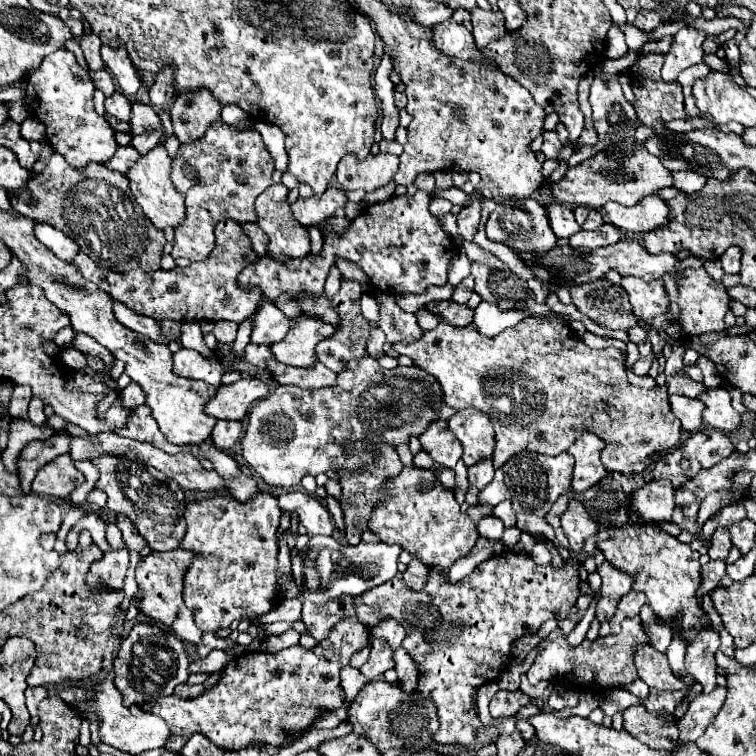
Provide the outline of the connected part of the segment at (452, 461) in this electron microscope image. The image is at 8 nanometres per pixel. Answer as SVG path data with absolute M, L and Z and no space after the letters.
M436 421L432 423L432 427L428 427L428 431L424 431L424 435L420 435L420 443L422 449L432 455L432 459L448 469L454 469L456 463L462 459L462 447L460 441L456 439L456 435L452 435L452 431L448 431L446 421Z

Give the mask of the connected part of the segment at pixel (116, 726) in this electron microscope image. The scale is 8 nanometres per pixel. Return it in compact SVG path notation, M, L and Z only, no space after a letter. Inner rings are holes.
M98 681L96 685L88 687L88 689L66 689L60 691L60 697L70 703L72 701L72 709L78 709L82 715L94 715L96 719L102 719L100 725L100 739L116 749L120 749L122 753L130 753L130 755L140 755L144 751L150 749L160 749L166 747L166 743L172 737L172 731L168 727L168 723L164 723L164 719L160 719L158 715L144 711L140 705L130 705L126 707L122 703L122 695L116 689L116 685L112 681ZM94 691L94 705L92 701L86 701Z

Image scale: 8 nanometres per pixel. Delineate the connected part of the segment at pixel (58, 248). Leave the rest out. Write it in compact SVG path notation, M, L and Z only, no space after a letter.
M220 221L214 229L214 235L216 235L216 247L204 261L194 261L184 269L182 267L176 267L172 271L160 269L154 275L148 275L148 273L136 271L136 269L126 271L126 273L116 273L116 271L106 271L98 265L92 265L92 259L86 253L82 253L80 247L76 247L76 243L68 235L60 233L52 225L44 225L44 223L36 225L36 237L44 245L48 245L56 257L76 263L78 271L86 279L90 279L100 289L108 291L108 295L112 299L126 303L140 315L148 315L156 321L164 321L164 319L174 319L174 321L228 319L228 321L242 323L244 319L248 319L252 315L252 311L256 311L258 303L262 303L260 291L252 289L252 293L250 293L250 291L240 289L236 283L236 275L242 271L242 267L246 267L252 259L256 259L256 255L250 247L250 241L244 235L242 227L234 221Z

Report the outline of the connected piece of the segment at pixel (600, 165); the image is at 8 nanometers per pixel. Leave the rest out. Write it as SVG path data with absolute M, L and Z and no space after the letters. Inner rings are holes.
M636 145L624 159L608 153L596 153L580 165L566 171L566 175L552 185L552 193L560 203L566 205L588 205L602 207L608 201L622 205L636 205L648 195L656 195L664 187L672 187L672 171L668 171L656 155L650 155L642 145Z

